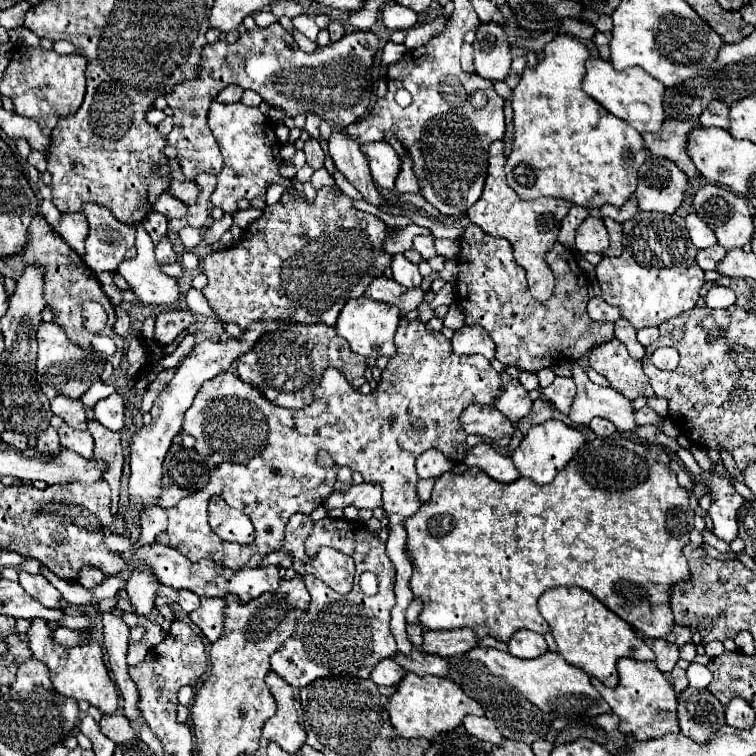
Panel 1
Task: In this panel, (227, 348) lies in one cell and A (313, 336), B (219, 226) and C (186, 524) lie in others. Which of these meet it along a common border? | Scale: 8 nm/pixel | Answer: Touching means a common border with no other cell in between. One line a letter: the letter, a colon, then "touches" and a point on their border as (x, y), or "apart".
A: touches (260, 337)
B: apart
C: touches (197, 393)

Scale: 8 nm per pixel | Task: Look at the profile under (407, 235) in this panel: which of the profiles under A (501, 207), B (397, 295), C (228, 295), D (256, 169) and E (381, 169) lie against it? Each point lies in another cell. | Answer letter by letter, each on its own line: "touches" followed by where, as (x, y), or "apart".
A: apart
B: apart
C: touches (385, 248)
D: apart
E: apart

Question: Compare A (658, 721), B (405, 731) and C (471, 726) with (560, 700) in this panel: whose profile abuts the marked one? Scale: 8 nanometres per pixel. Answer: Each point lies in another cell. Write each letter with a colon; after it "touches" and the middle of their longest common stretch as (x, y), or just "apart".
A: touches (600, 695)
B: touches (467, 694)
C: touches (495, 725)

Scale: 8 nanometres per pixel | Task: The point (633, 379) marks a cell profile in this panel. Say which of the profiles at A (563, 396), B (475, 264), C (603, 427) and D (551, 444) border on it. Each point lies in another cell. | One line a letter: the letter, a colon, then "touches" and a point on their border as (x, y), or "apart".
A: apart
B: touches (600, 343)
C: apart
D: apart

